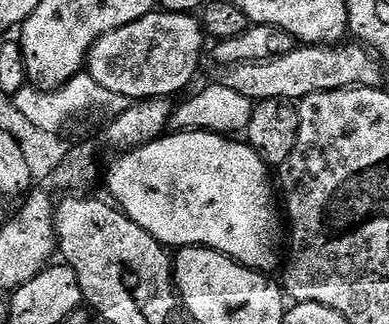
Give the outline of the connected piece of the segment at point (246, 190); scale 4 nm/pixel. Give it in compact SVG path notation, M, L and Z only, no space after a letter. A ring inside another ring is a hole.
M175 131L170 135L158 137L140 149L124 152L116 156L119 158L108 169L106 166L105 185L107 181L110 200L123 210L124 215L133 219L137 227L149 231L149 235L153 235L164 247L198 245L204 249L215 249L261 273L270 274L271 269L278 270L281 265L279 236L282 233L284 236L285 229L281 224L277 189L272 174L271 177L267 174L270 173L268 165L251 150L250 145L239 139L202 131Z

